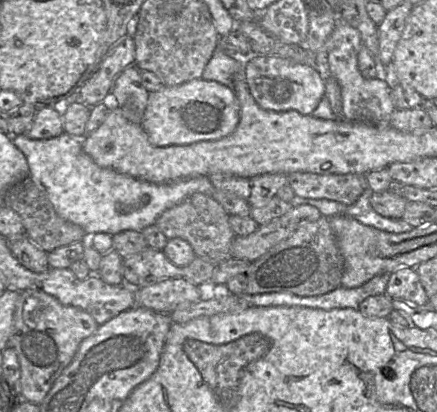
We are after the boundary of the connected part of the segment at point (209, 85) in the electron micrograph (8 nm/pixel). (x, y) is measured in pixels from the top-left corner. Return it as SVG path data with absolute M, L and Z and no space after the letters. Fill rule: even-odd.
M193 79L176 86L150 92L140 126L153 146L186 145L228 136L240 120L240 105L232 89L215 81Z

